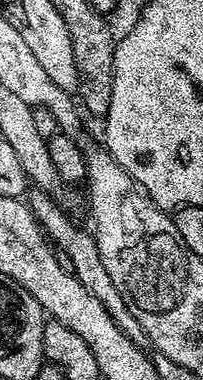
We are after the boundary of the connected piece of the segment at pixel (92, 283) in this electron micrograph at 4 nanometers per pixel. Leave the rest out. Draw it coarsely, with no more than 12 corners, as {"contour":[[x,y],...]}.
{"contour":[[45,190],[28,207],[70,269],[102,300],[114,324],[143,343],[142,324],[126,308],[95,237],[75,226]]}

